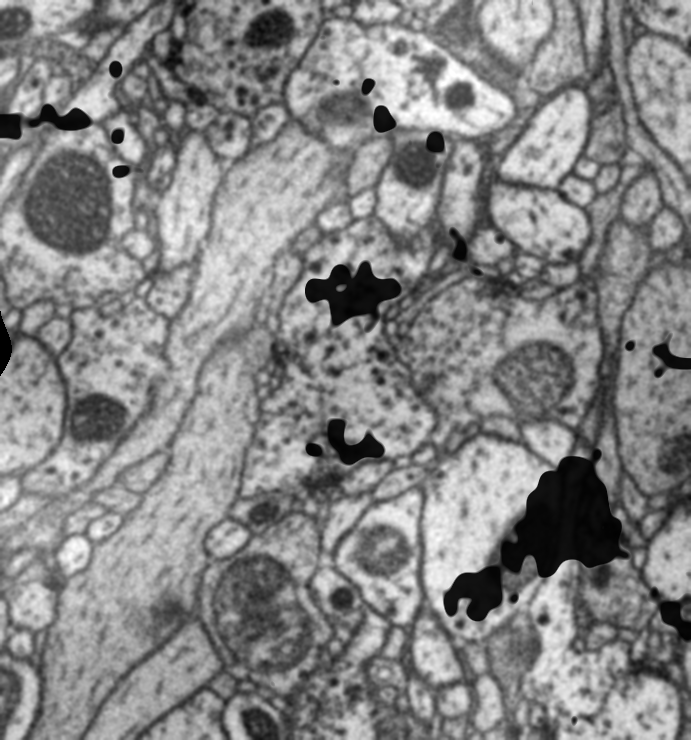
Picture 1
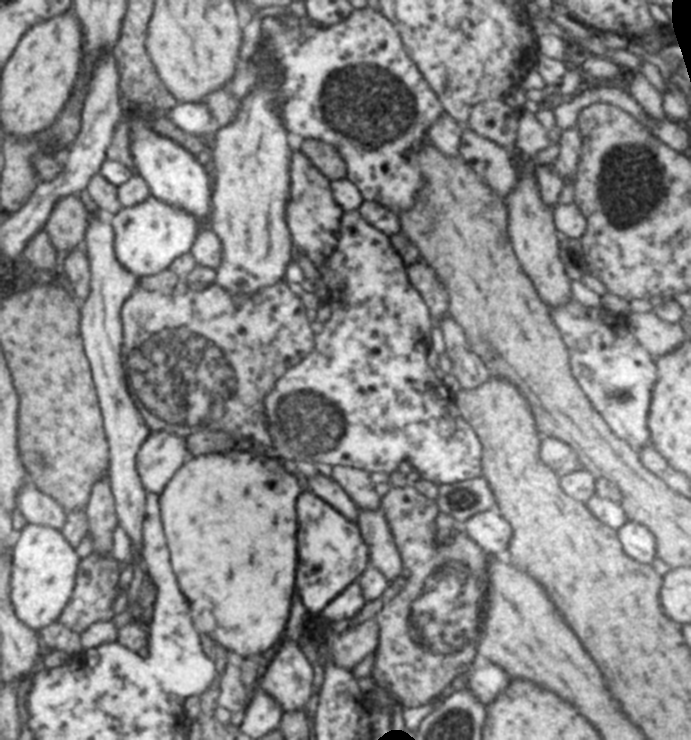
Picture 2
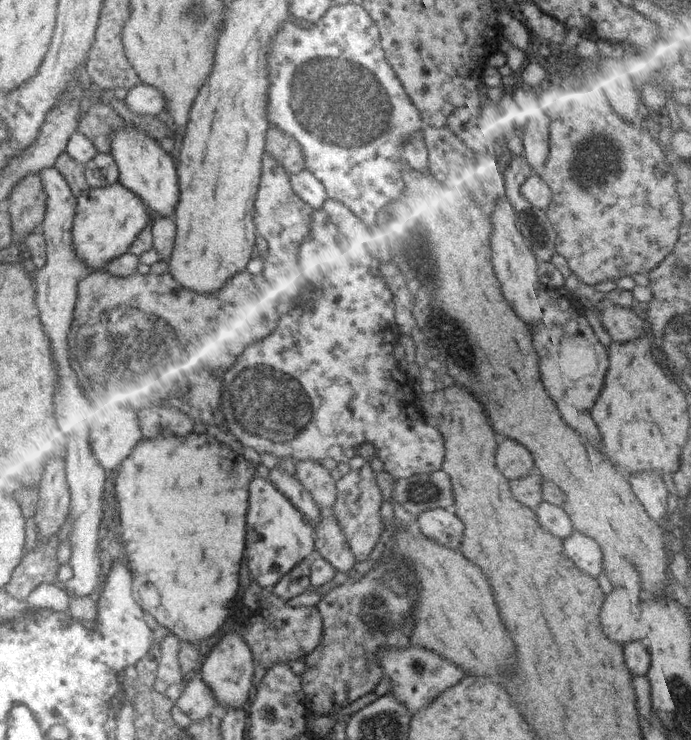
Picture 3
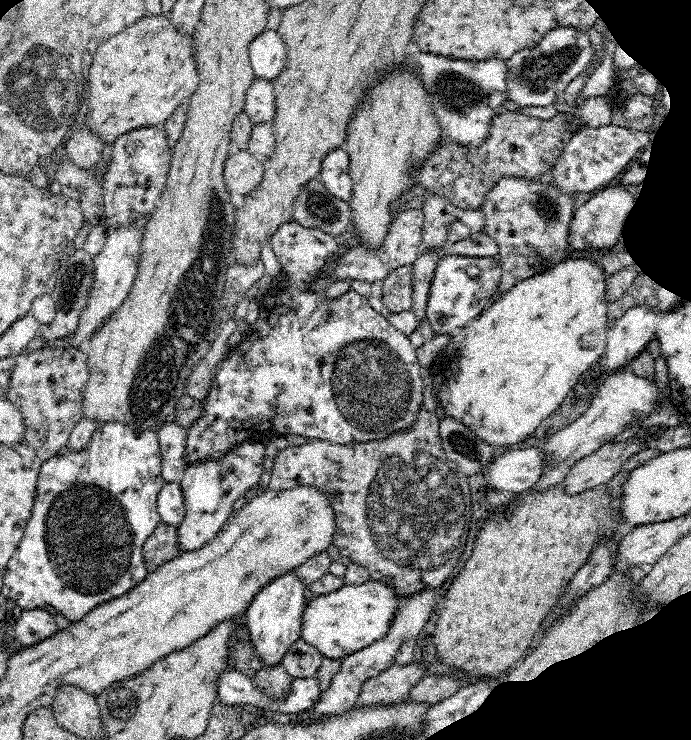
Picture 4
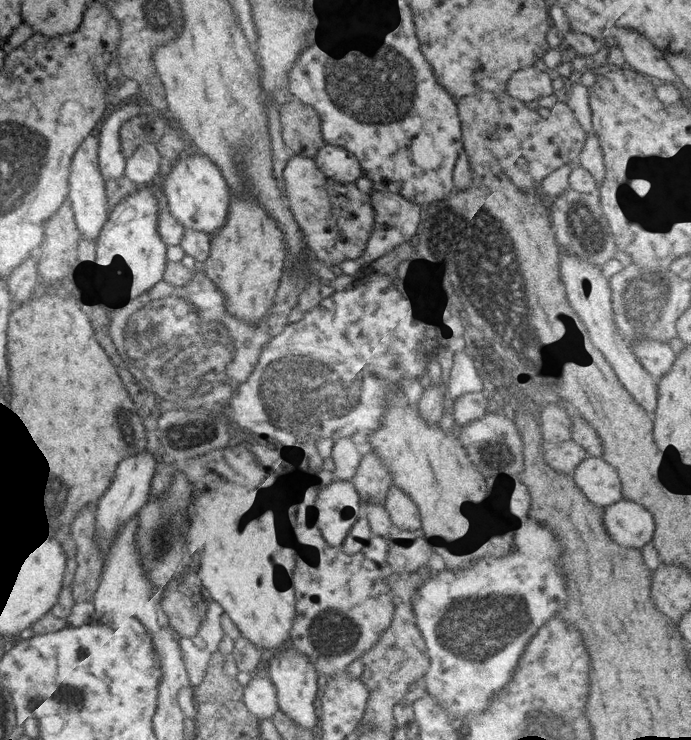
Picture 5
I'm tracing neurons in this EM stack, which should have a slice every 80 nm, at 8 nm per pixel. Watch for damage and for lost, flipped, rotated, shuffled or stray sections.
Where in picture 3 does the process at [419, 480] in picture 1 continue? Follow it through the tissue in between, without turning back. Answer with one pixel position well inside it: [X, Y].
[287, 484]

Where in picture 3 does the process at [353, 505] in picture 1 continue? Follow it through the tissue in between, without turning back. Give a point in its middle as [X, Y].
[331, 543]

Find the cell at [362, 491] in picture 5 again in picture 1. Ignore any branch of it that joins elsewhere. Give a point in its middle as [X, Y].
[364, 479]

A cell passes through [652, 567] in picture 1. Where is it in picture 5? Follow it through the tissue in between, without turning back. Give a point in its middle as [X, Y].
[32, 576]

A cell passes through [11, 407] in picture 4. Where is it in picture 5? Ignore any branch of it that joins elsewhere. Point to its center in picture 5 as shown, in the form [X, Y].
[526, 86]

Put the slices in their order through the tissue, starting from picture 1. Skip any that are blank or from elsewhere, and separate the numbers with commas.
1, 2, 3, 4, 5

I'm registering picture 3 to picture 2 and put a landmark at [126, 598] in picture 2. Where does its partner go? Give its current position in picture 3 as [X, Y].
[74, 564]

